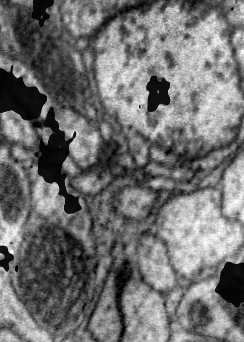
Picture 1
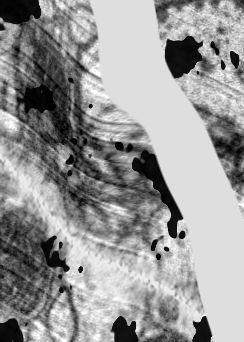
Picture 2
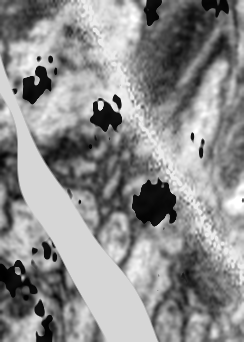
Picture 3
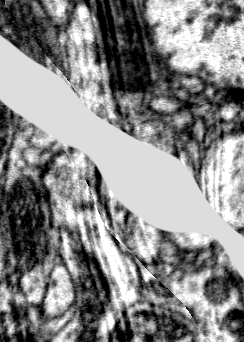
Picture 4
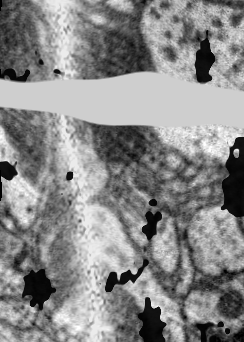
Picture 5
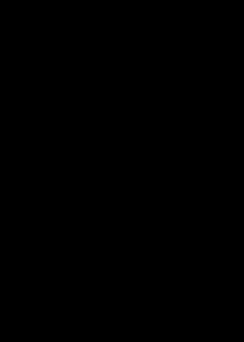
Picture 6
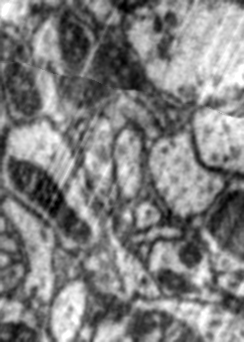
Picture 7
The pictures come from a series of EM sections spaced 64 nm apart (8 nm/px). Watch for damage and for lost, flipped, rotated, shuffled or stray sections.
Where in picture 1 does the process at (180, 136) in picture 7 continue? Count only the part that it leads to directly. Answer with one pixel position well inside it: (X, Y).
(196, 237)

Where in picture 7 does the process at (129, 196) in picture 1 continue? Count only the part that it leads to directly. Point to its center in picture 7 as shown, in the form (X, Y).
(95, 147)

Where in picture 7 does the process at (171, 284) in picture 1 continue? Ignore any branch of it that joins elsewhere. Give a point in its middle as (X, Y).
(127, 144)

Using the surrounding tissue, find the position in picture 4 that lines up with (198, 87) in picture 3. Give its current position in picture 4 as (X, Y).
(95, 63)

